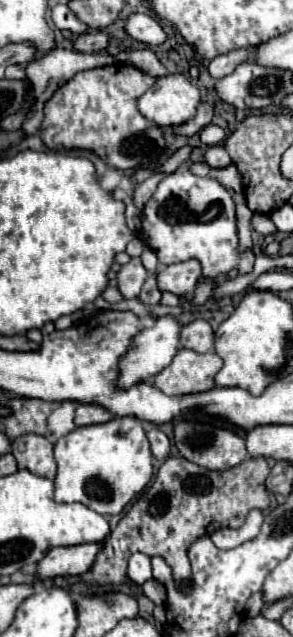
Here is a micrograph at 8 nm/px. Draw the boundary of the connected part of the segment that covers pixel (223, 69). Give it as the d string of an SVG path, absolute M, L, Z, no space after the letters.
M246 46L246 48L232 50L232 52L228 52L228 54L220 54L220 56L216 56L214 60L210 60L208 72L210 72L212 78L218 78L218 80L220 80L220 78L232 74L238 64L248 62L254 52L256 52L256 46L250 46L250 48Z

